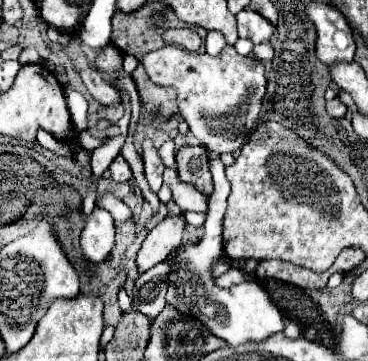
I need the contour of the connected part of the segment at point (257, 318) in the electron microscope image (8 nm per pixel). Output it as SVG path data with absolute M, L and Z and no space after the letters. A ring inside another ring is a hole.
M214 159L210 163L210 171L214 177L214 191L209 197L209 214L204 223L204 236L198 243L184 243L180 251L174 251L174 255L168 257L168 261L172 263L172 271L168 273L166 303L184 315L194 315L228 345L242 345L246 341L264 341L272 333L284 329L282 315L278 307L270 301L268 293L254 281L222 289L216 287L212 278L212 266L223 253L222 222L230 195L230 183L224 175L224 165L220 163L220 159Z

